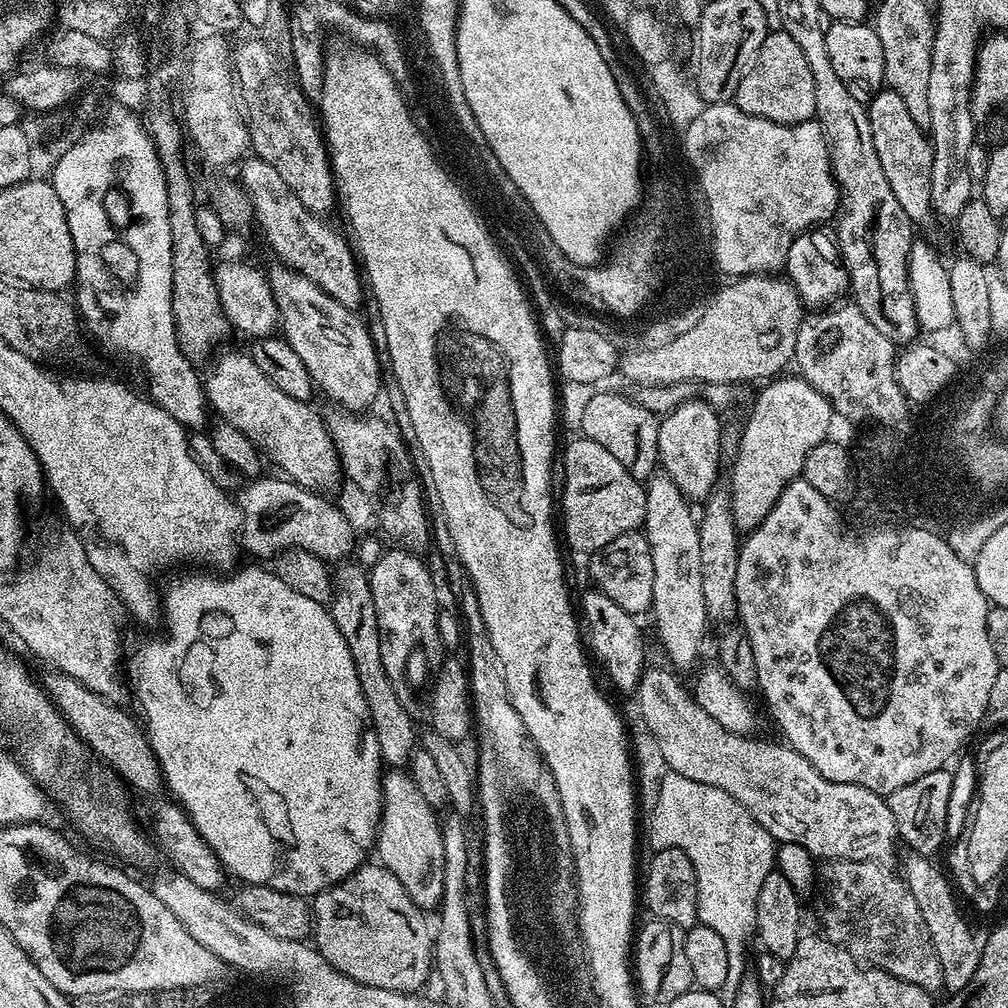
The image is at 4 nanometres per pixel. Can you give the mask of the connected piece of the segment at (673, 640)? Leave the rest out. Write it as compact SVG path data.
M653 475L647 481L645 496L642 534L648 540L650 558L654 562L650 616L656 619L656 632L669 658L680 664L692 664L700 656L704 635L710 627L706 602L702 598L702 562L698 555L700 526L694 512L692 516L693 505L670 477Z

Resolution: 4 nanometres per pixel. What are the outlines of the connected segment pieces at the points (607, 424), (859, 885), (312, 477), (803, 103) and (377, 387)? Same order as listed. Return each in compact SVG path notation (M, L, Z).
M593 391L590 402L586 406L586 411L582 413L582 426L580 432L583 439L598 442L598 446L604 447L608 453L614 458L618 458L618 462L622 462L622 466L626 466L626 470L630 470L630 474L641 482L647 481L649 477L657 471L660 451L658 450L658 430L660 429L661 417L651 412L646 406L638 403L631 395L623 396L620 392L600 392Z
M830 860L823 867L818 872L819 879L820 876L824 879L824 909L820 912L822 935L865 965L880 968L933 994L939 993L944 986L942 966L924 929L918 902L914 902L914 894L910 894L903 879L878 860Z
M230 350L216 362L204 380L205 399L223 421L244 433L256 444L268 448L271 458L295 484L309 490L324 490L340 477L339 452L327 427L327 421L308 402L282 392L262 372L247 351Z
M769 31L756 51L756 59L748 65L740 80L734 102L746 114L754 114L779 124L797 124L815 117L814 74L810 74L810 62L806 62L802 46L798 46L798 42L794 42L788 32Z
M278 266L280 268L272 268L267 269L266 275L268 278L268 284L272 287L272 293L274 294L274 298L276 299L276 305L280 310L280 321L282 323L282 336L284 339L288 341L290 346L294 348L295 353L302 358L303 365L306 366L306 370L309 371L310 375L312 376L312 383L315 385L317 389L321 392L324 391L326 395L330 396L332 399L336 400L334 402L338 402L339 407L354 412L357 414L363 413L365 410L363 408L368 408L371 406L372 403L376 400L376 395L378 397L381 395L382 392L382 375L380 376L380 360L382 364L382 356L376 353L376 344L372 341L372 336L368 333L368 328L366 325L363 324L362 321L356 317L357 313L353 311L353 309L347 308L346 306L342 306L338 301L334 298L330 298L327 296L324 291L317 286L314 282L310 282L310 278L306 278L302 275L301 272L296 272L294 269L289 268L287 266Z

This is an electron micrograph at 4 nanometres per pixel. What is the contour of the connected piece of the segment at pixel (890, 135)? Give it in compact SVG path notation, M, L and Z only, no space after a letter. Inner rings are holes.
M891 90L877 92L873 100L867 101L870 134L874 138L874 150L878 150L878 162L886 170L886 180L894 198L898 198L902 210L913 223L920 223L931 215L930 170L932 169L932 142L925 129L914 122L913 115L906 108L906 102Z

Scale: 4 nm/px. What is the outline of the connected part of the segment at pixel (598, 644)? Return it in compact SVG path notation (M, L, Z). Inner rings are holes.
M589 588L582 600L578 602L583 621L588 624L586 640L591 655L602 664L608 672L611 682L628 694L635 693L640 684L640 675L644 672L644 638L636 622L637 617L626 610L622 610L613 599L599 592L599 589ZM584 614L584 616L583 616ZM595 655L595 656L594 656Z

